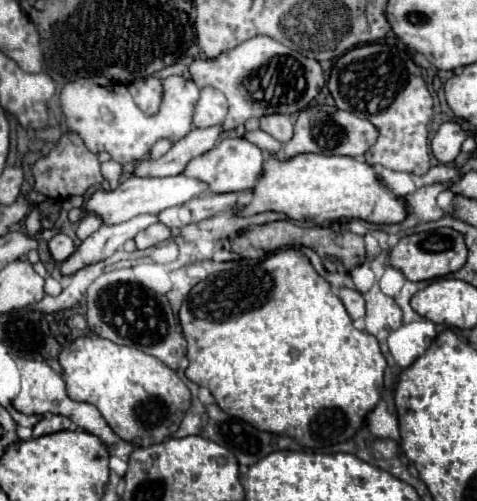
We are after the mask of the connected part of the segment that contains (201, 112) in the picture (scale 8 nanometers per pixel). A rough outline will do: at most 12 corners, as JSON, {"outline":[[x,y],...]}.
{"outline":[[202,88],[194,126],[222,124],[228,110],[220,90]]}

